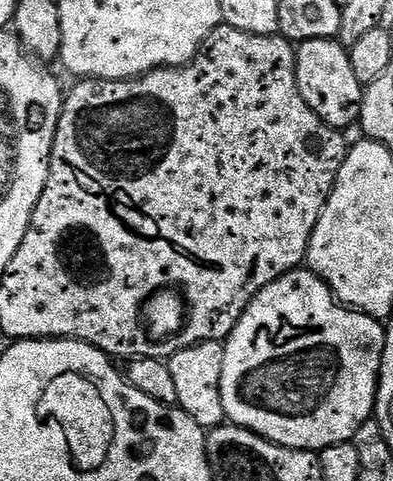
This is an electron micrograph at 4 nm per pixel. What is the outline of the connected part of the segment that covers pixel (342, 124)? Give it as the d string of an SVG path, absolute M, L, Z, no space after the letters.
M337 38L327 40L307 40L296 47L297 83L299 96L307 100L307 108L319 116L333 130L348 131L348 126L356 127L361 116L361 105L365 90L351 68L351 56Z

